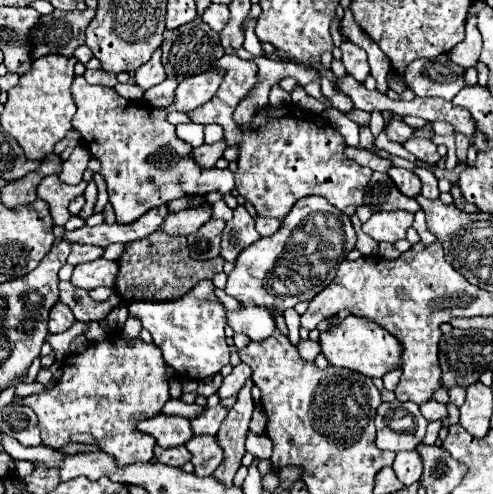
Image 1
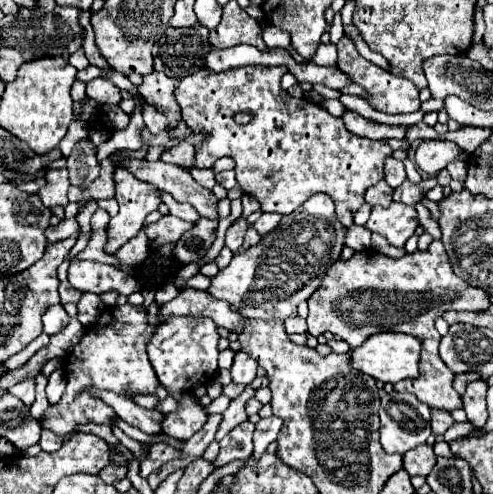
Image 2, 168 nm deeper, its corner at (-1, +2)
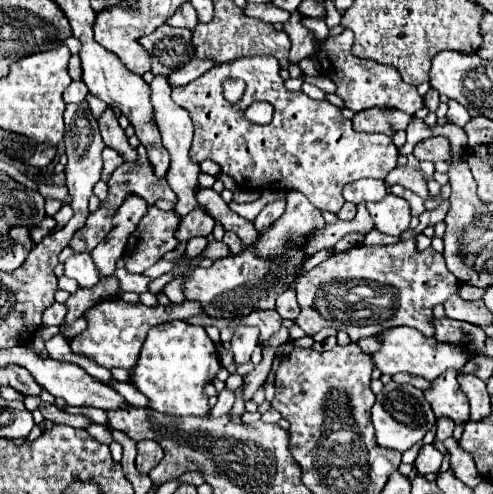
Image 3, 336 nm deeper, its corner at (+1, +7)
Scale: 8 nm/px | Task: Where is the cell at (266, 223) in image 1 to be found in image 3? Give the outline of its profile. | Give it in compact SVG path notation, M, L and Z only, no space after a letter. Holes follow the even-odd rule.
M278 199L278 201L272 201L272 203L266 203L266 207L258 213L258 217L254 219L254 225L256 225L256 229L262 233L262 231L266 231L276 219L280 219L282 217L282 213L284 213L284 209L286 209L286 201L284 199Z

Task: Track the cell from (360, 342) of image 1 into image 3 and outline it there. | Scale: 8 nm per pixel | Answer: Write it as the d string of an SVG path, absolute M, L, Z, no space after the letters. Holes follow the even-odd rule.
M396 327L396 329L388 329L382 333L382 347L378 353L372 355L374 365L388 375L396 375L396 373L414 373L420 375L428 381L434 381L436 377L440 377L444 371L454 369L460 371L466 361L470 361L474 357L474 353L470 353L468 349L460 347L460 345L450 345L450 343L440 343L434 337L426 337L416 329L408 329L408 327Z

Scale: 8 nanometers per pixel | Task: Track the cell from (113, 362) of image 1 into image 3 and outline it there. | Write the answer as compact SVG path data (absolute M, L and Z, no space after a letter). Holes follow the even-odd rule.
M102 301L100 305L94 305L84 315L88 321L88 327L70 341L70 347L76 353L84 353L88 359L96 361L98 365L112 369L122 367L126 371L132 371L132 365L136 365L142 343L148 335L148 331L160 323L176 321L176 319L188 319L192 315L200 313L200 305L192 305L190 301L184 301L182 305L158 305L158 307L146 307L146 305L130 305L126 301Z

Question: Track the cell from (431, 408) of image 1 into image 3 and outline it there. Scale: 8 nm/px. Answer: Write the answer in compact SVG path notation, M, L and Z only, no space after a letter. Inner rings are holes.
M438 421L436 423L436 439L434 441L444 441L448 437L452 437L452 431L454 431L454 425L452 421Z

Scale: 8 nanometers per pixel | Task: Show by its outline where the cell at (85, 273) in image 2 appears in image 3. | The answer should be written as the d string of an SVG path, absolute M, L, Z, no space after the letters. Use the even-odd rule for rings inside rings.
M74 253L66 263L66 277L72 277L78 281L80 287L92 287L100 281L98 269L94 267L94 261L88 253Z

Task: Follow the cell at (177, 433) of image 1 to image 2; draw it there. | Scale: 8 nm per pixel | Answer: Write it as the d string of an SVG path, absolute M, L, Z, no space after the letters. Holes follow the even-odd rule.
M102 392L98 394L98 398L102 398L108 406L114 408L114 412L118 414L118 418L122 418L126 424L142 430L148 436L156 436L162 434L162 420L164 414L158 410L146 410L142 406L138 406L136 402L110 394L110 392Z

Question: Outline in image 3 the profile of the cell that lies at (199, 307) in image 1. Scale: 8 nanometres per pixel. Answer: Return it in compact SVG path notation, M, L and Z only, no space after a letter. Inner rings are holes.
M170 321L156 325L148 333L140 357L130 373L130 383L148 397L148 407L160 413L176 417L204 417L210 413L204 387L216 379L220 369L222 365L216 353L216 345L202 327L188 325L186 321Z

